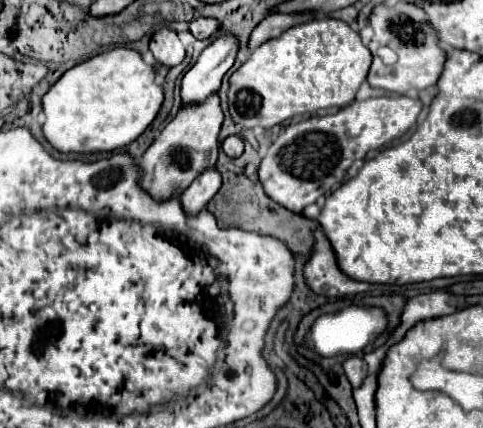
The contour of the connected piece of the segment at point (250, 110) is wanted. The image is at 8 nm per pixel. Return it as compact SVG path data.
M326 17L326 19L312 19L312 21L306 21L306 23L294 25L294 27L286 29L280 37L262 43L262 45L250 55L250 59L248 59L238 71L232 73L232 77L230 77L230 91L228 91L230 115L232 115L232 119L234 119L236 125L246 127L246 129L252 129L252 127L256 127L256 125L260 125L260 127L272 127L272 125L278 125L278 123L282 123L282 121L286 121L286 119L292 119L292 117L300 115L300 113L314 113L314 111L318 111L318 109L328 109L328 107L344 107L344 105L348 105L348 103L354 101L354 95L356 95L358 87L366 81L366 75L368 75L370 63L372 63L372 55L370 55L368 47L362 45L360 35L358 35L348 23L344 23L344 21L340 21L340 19L334 19L334 17Z

